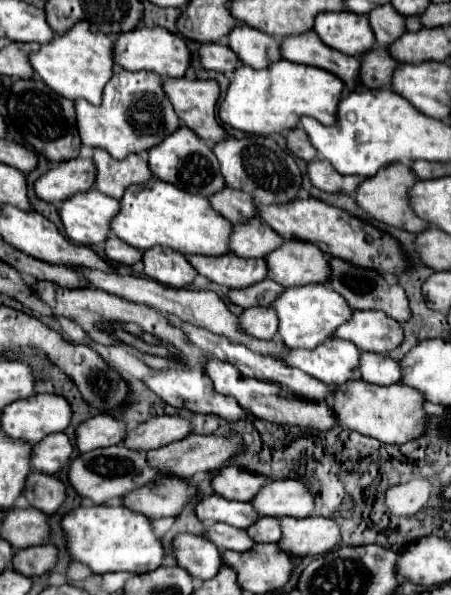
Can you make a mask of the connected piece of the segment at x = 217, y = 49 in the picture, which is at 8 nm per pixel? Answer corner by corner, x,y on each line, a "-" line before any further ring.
214,42
202,44
200,62
208,70
216,70
216,72
224,72
224,74
230,74
240,66
238,56
226,44
214,44

